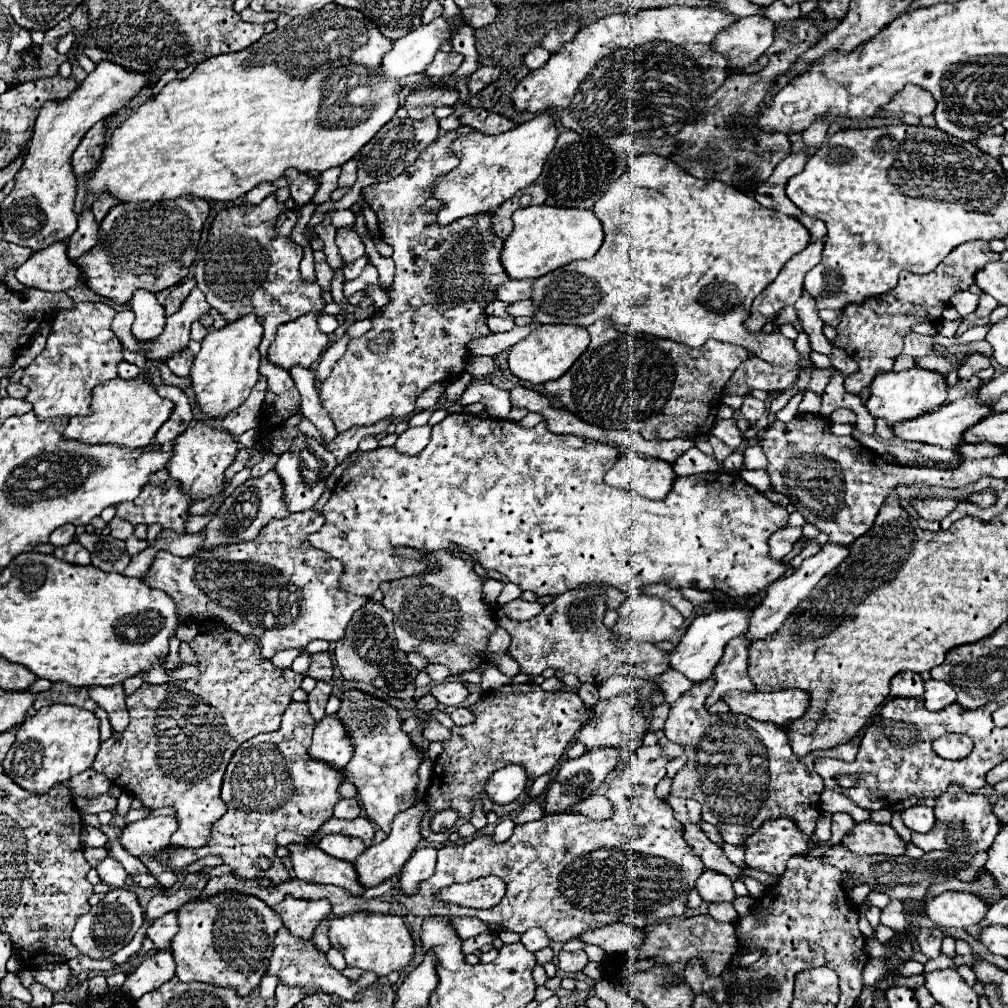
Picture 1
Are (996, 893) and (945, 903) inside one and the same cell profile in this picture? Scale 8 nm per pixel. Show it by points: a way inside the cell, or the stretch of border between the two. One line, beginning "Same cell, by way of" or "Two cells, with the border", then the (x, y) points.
Two cells, with the border (925, 902), (929, 902), (933, 897), (939, 896), (944, 892), (953, 890), (977, 894), (984, 902), (990, 905)

